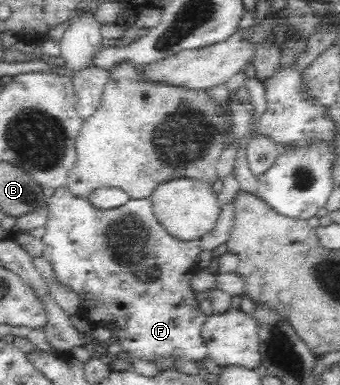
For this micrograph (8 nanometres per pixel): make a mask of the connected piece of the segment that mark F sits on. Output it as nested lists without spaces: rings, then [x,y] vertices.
[[[63,185],[55,188],[55,192],[53,192],[51,198],[46,198],[46,206],[48,218],[43,226],[44,235],[41,238],[45,245],[42,257],[53,264],[61,281],[69,283],[73,287],[73,290],[81,295],[79,310],[83,316],[87,316],[96,326],[107,326],[107,328],[111,328],[110,330],[112,330],[113,334],[119,338],[120,350],[129,352],[130,356],[135,359],[155,361],[159,358],[181,358],[184,356],[186,359],[195,362],[208,357],[207,347],[200,337],[201,327],[207,315],[203,310],[199,309],[199,303],[195,299],[196,292],[189,285],[189,280],[195,274],[195,267],[198,265],[198,254],[202,251],[198,239],[184,241],[177,240],[173,235],[170,235],[154,216],[150,197],[131,199],[118,208],[102,210],[93,206],[88,196],[77,196],[75,193],[70,192],[67,185]]]

